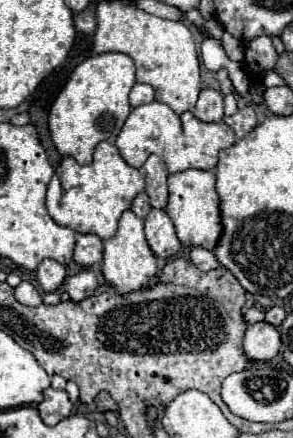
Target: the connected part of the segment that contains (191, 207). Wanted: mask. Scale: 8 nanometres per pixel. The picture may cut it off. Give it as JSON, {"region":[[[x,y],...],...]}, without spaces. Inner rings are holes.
{"region":[[[183,170],[169,176],[169,204],[167,214],[175,224],[177,236],[183,246],[201,246],[213,250],[217,234],[221,234],[219,196],[215,192],[215,172],[211,170]]]}

